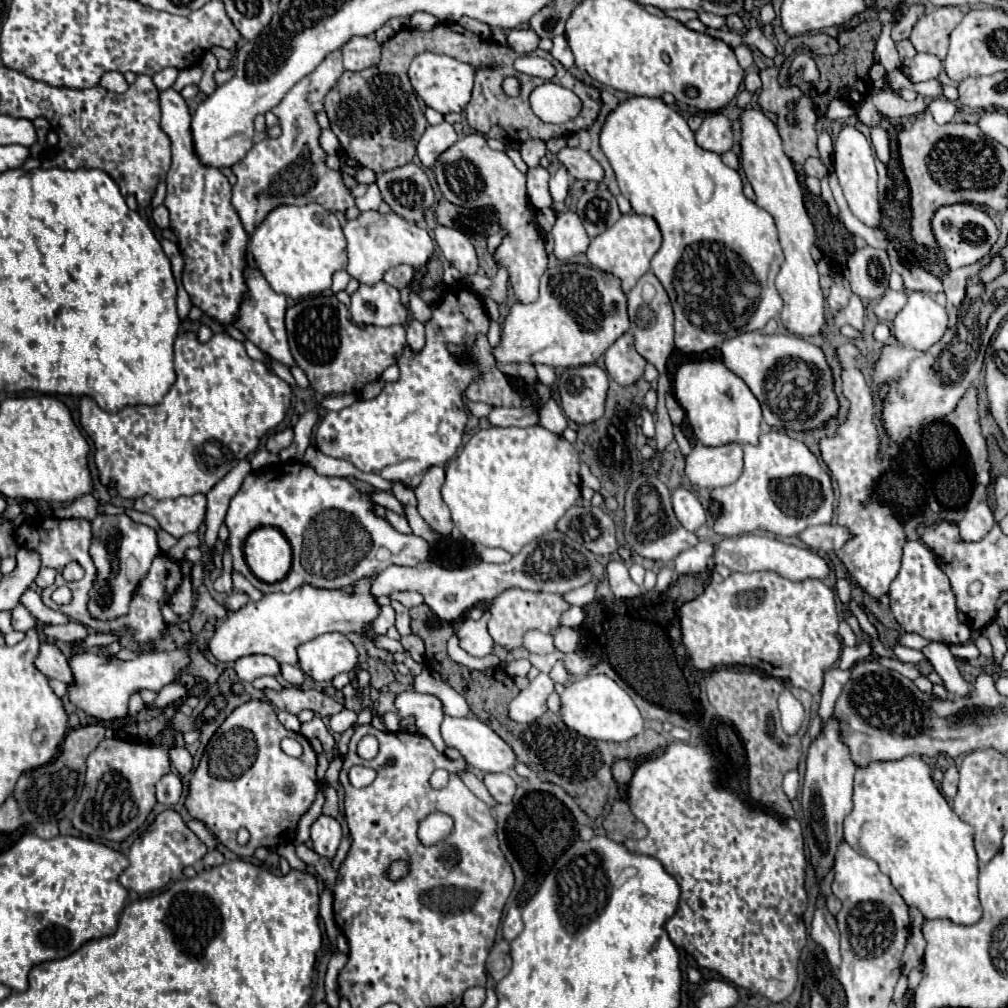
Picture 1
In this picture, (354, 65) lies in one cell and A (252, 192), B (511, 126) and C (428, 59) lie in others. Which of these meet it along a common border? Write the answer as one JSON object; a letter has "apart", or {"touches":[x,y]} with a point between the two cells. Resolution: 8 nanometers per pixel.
{"A":{"touches":[342,59]},"B":{"touches":[371,65]},"C":"apart"}

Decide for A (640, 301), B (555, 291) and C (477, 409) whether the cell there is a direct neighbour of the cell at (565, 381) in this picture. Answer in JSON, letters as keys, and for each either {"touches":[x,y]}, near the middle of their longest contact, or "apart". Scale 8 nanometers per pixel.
{"A":"apart","B":{"touches":[581,365]},"C":"apart"}

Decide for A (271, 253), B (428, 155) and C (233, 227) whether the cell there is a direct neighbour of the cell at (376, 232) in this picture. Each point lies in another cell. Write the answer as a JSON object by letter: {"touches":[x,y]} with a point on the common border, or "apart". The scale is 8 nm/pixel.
{"A":{"touches":[345,247]},"B":"apart","C":"apart"}

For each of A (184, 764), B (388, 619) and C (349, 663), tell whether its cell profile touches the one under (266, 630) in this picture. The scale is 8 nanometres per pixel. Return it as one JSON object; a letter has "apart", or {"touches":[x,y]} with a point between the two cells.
{"A":"apart","B":{"touches":[374,618]},"C":{"touches":[313,639]}}

